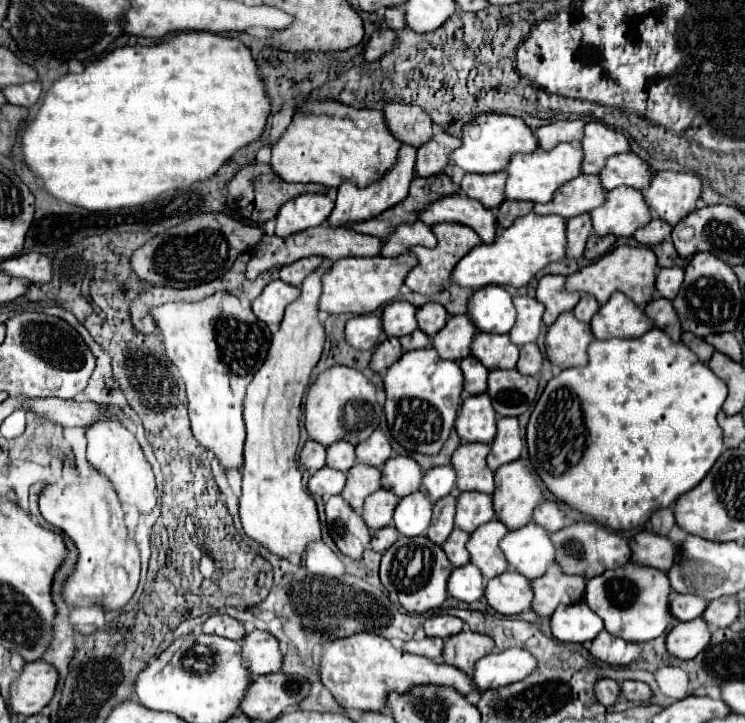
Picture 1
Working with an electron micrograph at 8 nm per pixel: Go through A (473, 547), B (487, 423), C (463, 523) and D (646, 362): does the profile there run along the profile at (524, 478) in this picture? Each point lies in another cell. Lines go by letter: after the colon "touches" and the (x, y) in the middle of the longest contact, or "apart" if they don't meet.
A: touches (502, 523)
B: apart
C: touches (492, 507)
D: touches (534, 474)

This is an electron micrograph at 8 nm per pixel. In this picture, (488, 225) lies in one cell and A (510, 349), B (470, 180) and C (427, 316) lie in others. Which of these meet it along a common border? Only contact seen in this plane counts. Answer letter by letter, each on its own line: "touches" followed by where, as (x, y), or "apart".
A: apart
B: touches (479, 202)
C: apart

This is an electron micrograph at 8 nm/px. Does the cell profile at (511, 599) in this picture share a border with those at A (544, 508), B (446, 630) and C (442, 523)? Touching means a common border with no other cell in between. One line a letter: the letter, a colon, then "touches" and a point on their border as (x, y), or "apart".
A: apart
B: apart
C: apart

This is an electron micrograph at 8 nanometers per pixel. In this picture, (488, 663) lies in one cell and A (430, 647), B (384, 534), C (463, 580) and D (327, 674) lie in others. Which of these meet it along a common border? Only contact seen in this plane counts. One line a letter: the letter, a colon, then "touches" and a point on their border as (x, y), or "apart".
A: apart
B: apart
C: apart
D: touches (475, 683)

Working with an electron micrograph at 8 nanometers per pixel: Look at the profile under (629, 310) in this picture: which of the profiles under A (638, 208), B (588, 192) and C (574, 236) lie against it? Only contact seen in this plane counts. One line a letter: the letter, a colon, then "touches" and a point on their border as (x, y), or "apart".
A: apart
B: apart
C: apart

